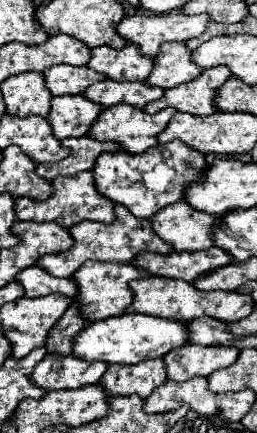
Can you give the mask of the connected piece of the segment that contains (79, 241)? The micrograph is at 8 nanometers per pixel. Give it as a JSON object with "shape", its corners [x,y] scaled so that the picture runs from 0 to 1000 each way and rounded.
{"shape":[[[447,473],[447,510],[409,520],[409,515],[362,515],[362,510],[315,510],[292,524],[268,529],[268,538],[292,552],[292,566],[222,589],[167,589],[144,612],[183,621],[214,640],[276,640],[331,603],[447,603],[447,607],[510,607],[541,584],[595,580],[595,584],[665,584],[673,570],[642,561],[619,543],[603,543],[588,524],[588,506],[533,506],[494,478]]]}

